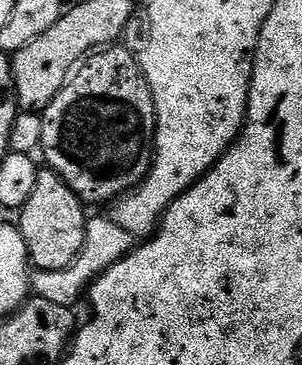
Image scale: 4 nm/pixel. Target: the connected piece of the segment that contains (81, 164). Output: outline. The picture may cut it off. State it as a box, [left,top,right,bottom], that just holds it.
[39,44,156,206]

